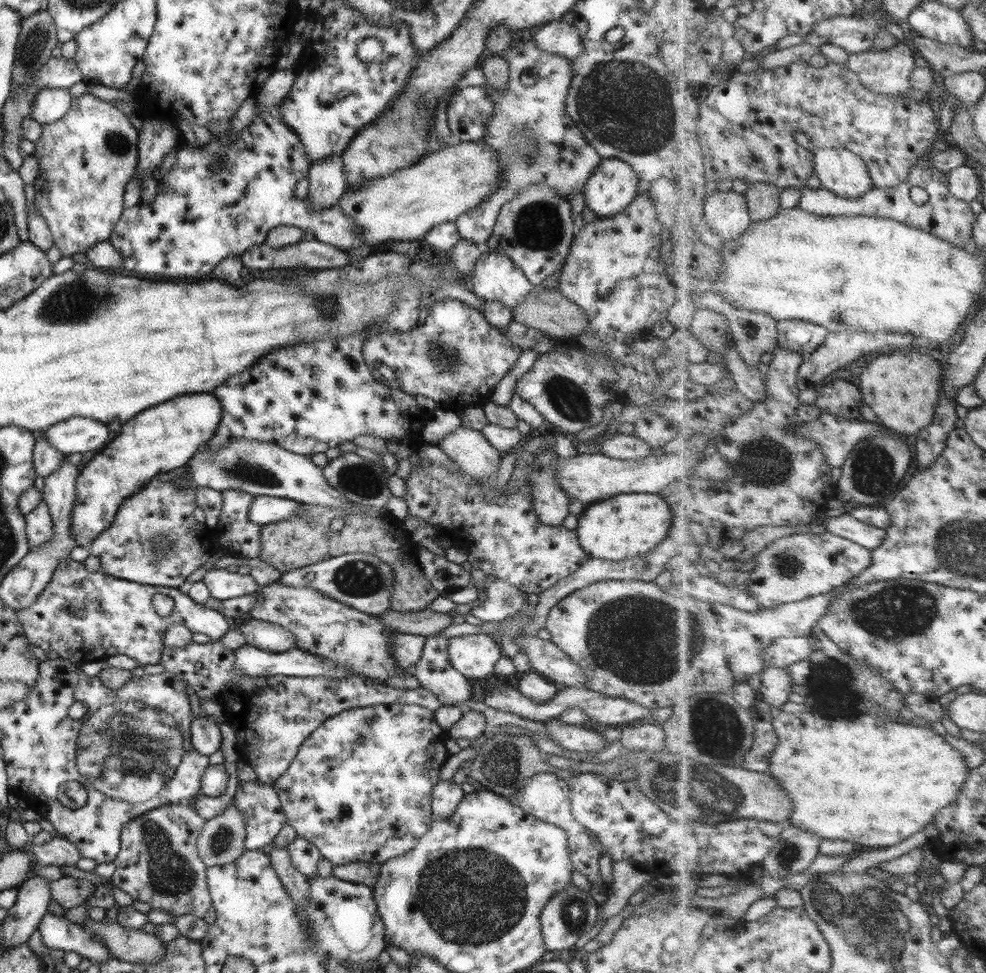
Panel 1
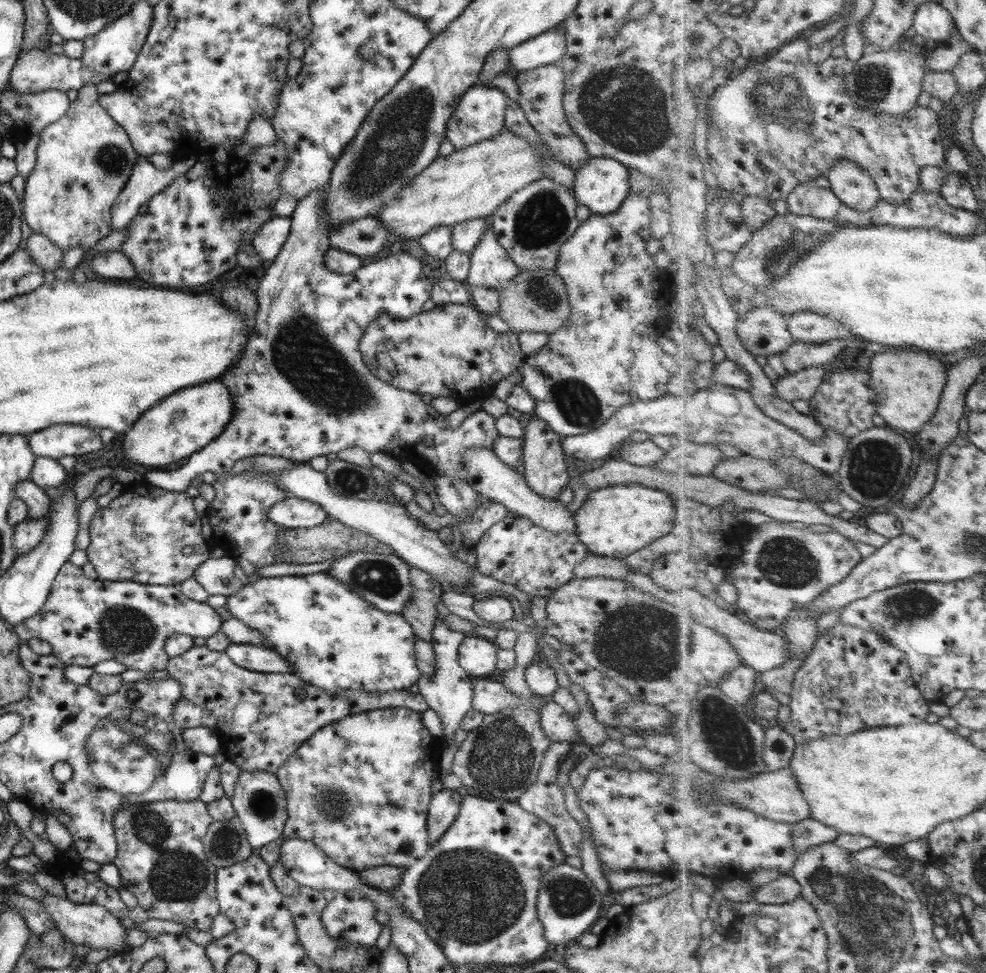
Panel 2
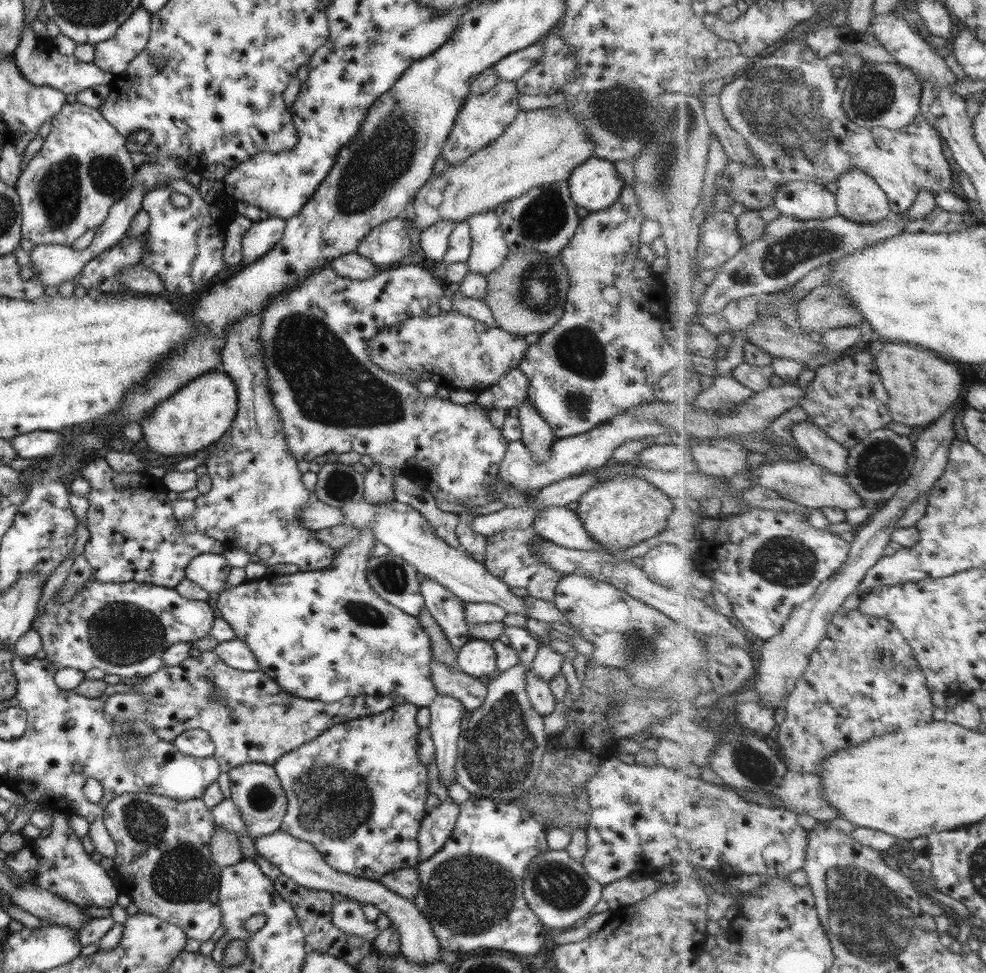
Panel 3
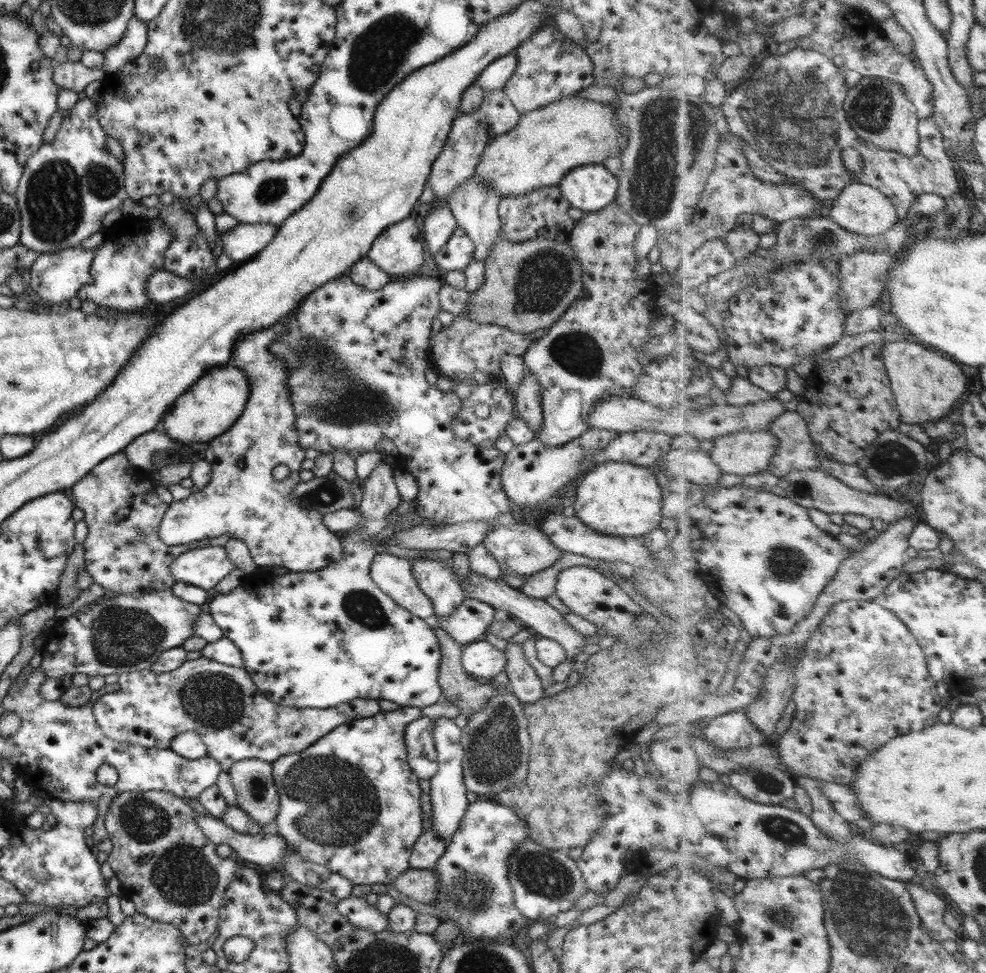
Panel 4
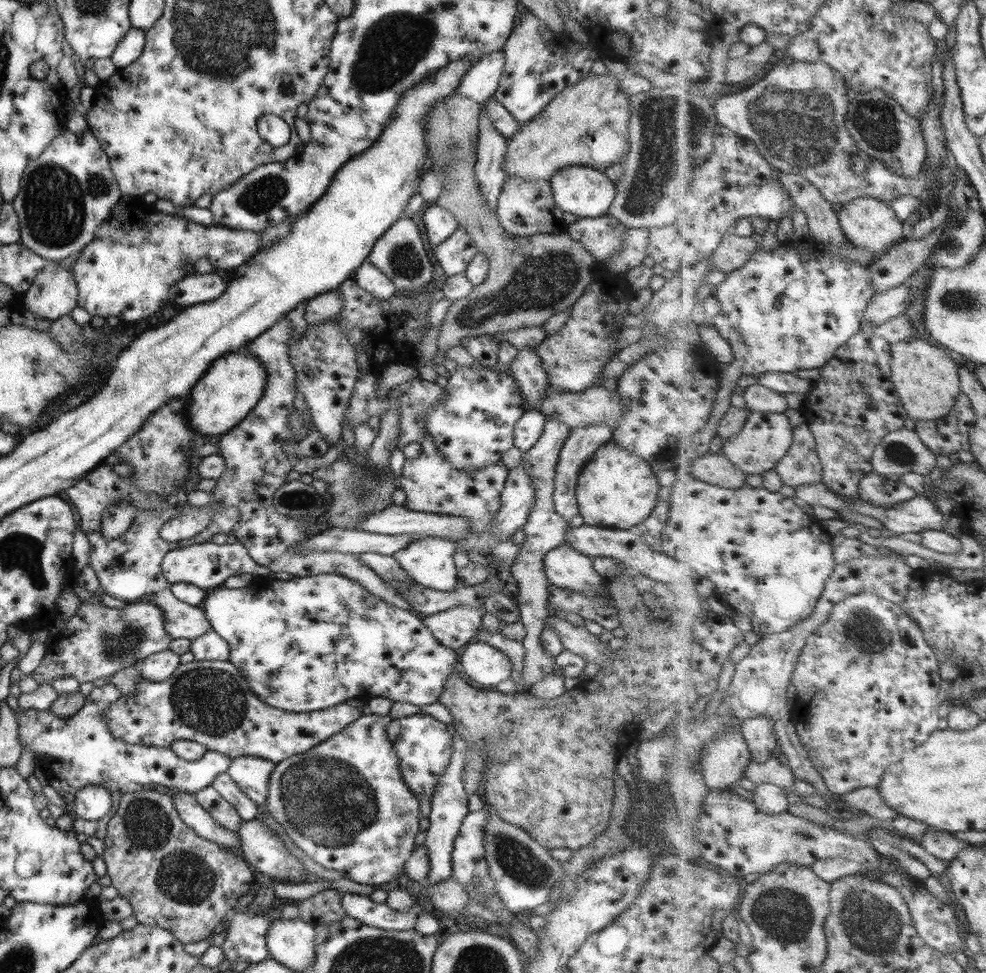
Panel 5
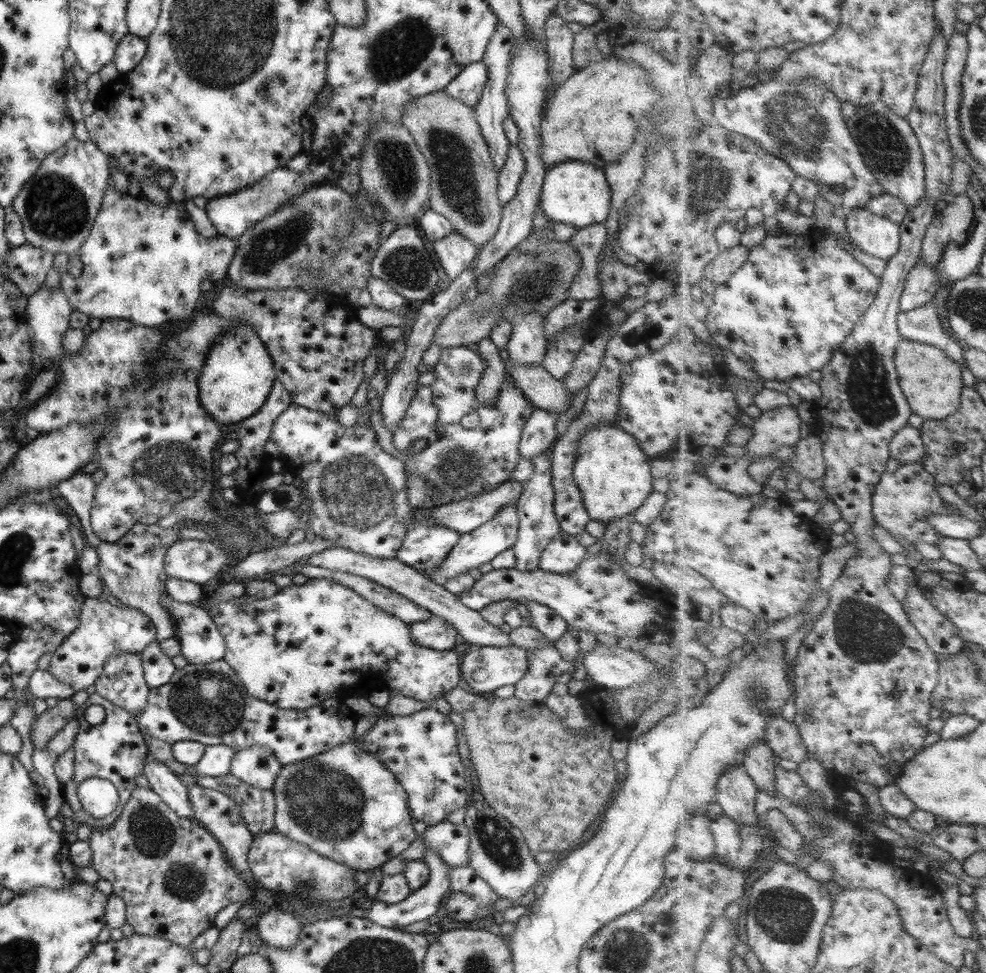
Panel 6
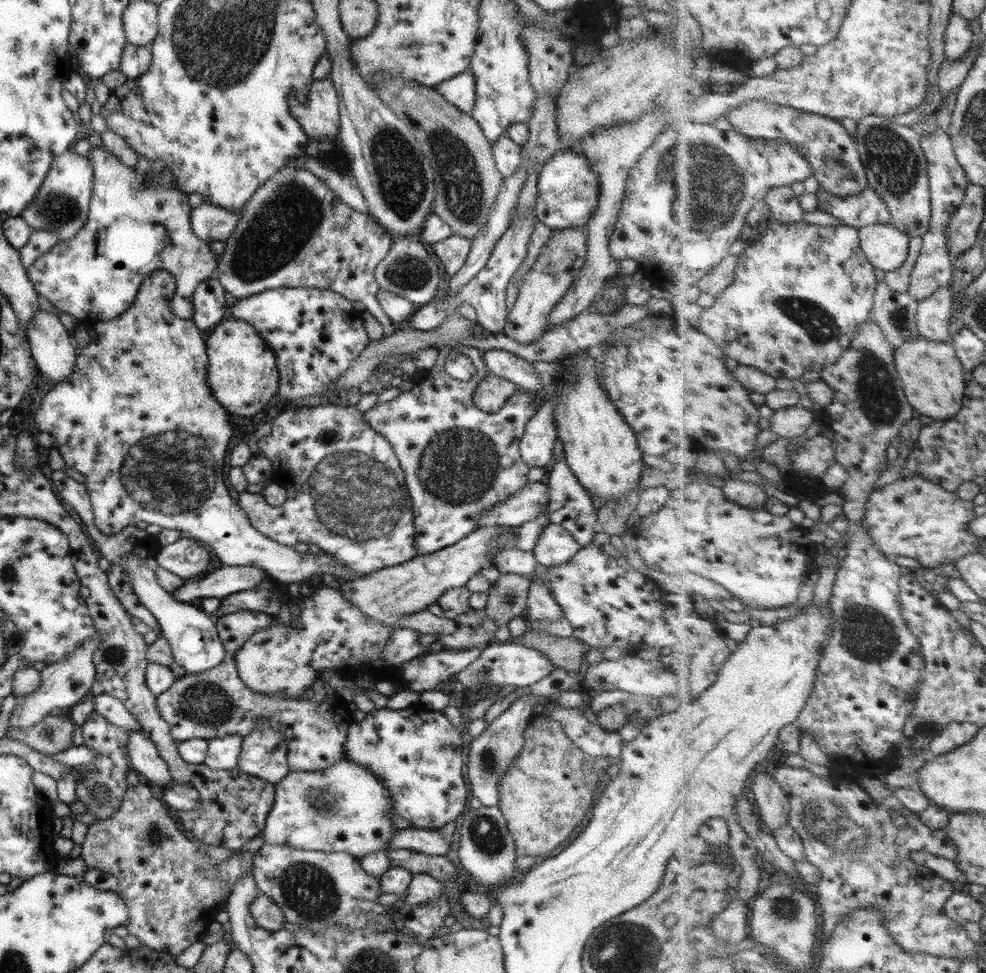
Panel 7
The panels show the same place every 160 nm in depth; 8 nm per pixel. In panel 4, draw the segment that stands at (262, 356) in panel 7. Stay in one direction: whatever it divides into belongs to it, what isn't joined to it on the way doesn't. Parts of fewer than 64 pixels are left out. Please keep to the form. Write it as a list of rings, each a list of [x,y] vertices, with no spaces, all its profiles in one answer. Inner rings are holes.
[[[229,364],[219,365],[199,377],[163,414],[158,427],[179,444],[208,442],[223,434],[241,416],[249,396],[246,374]]]

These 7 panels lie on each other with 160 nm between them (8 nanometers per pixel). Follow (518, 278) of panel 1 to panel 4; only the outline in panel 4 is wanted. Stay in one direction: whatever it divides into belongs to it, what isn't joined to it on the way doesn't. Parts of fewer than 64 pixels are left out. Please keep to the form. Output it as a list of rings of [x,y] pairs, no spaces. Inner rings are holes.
[[[475,175],[465,183],[461,183],[448,196],[447,208],[456,221],[456,227],[461,228],[472,241],[474,248],[472,260],[484,262],[487,254],[489,254],[489,248],[493,246],[493,242],[497,240],[496,238],[501,235],[500,221],[497,214],[500,197],[495,192],[491,192],[489,186],[485,186],[485,182],[479,182]]]

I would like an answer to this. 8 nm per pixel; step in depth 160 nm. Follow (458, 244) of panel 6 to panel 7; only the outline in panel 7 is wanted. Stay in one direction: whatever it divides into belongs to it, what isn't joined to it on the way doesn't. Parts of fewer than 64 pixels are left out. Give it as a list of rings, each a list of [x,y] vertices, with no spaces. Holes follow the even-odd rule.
[[[451,234],[444,240],[435,242],[432,249],[444,271],[451,277],[465,263],[470,250],[470,239]]]

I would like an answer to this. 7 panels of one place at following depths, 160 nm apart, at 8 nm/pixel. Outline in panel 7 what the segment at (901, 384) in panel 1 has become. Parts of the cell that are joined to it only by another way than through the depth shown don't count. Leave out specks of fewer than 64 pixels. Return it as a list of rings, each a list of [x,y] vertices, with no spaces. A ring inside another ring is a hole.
[[[920,336],[896,349],[895,357],[908,401],[924,420],[945,420],[960,412],[967,389],[966,370],[952,344]]]

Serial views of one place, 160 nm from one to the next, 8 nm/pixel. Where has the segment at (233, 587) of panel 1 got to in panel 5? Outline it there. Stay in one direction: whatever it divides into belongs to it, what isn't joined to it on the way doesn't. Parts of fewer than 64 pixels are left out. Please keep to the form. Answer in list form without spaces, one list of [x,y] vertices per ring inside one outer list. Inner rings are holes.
[[[209,540],[170,550],[163,555],[160,569],[163,578],[170,584],[176,582],[191,583],[202,589],[219,587],[228,576],[237,574],[250,574],[257,578],[274,578],[273,573],[268,568],[259,566],[247,554],[246,548],[239,541],[219,545]]]

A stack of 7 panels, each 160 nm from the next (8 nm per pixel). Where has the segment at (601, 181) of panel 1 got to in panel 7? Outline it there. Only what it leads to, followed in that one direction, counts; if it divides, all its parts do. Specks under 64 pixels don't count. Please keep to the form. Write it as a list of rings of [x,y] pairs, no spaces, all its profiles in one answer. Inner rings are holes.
[[[569,150],[555,152],[542,163],[537,173],[534,219],[551,230],[584,229],[597,206],[599,184],[595,175],[589,170],[583,155]]]

